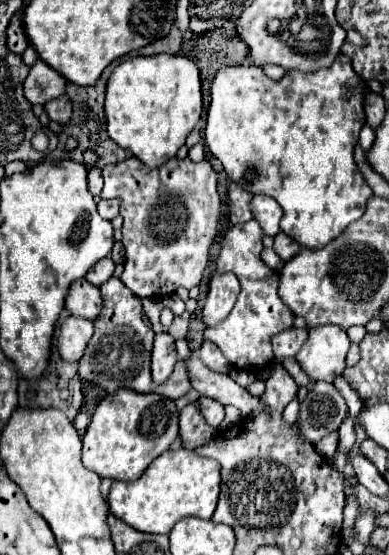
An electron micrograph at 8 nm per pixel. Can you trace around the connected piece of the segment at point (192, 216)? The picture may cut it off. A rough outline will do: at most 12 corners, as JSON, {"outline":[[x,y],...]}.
{"outline":[[207,160],[103,168],[139,298],[193,288],[221,220]]}

